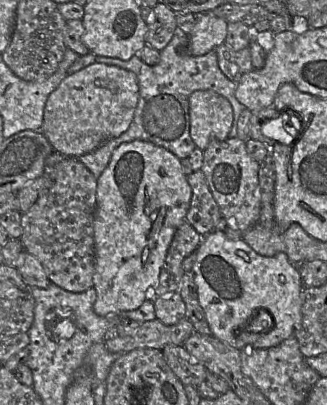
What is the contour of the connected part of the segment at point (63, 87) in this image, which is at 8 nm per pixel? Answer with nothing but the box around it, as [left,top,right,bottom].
[41,63,139,157]

